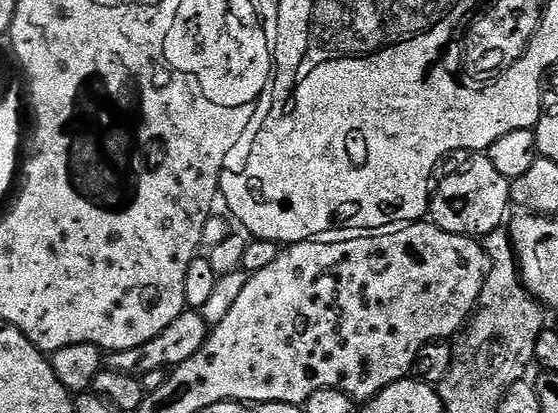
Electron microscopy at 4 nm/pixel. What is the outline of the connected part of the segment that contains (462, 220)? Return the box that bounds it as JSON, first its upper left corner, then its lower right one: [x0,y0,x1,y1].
[430,153,512,237]

